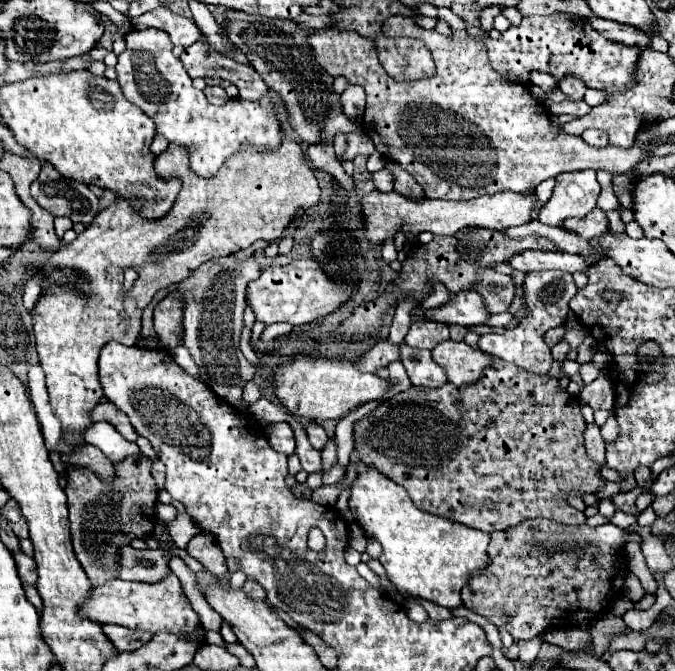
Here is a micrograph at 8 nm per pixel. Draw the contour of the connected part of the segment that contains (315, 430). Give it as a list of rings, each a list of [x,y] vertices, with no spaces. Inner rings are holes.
[[[310,423],[308,427],[306,427],[306,433],[308,433],[308,439],[310,439],[310,443],[312,443],[312,447],[316,447],[318,451],[322,451],[324,449],[324,445],[328,443],[328,435],[326,435],[326,431],[320,427],[320,425],[316,425],[316,423]]]

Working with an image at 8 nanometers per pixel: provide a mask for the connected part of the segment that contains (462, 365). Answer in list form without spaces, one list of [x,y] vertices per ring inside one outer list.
[[[450,339],[432,349],[432,357],[446,369],[448,381],[456,385],[474,383],[480,377],[482,369],[494,363],[494,357],[490,353],[472,349],[466,343],[456,343]]]

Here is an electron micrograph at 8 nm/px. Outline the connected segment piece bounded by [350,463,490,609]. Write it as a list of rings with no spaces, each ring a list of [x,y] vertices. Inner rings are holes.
[[[362,463],[350,489],[350,511],[362,529],[380,541],[380,563],[406,599],[426,599],[440,607],[456,609],[462,605],[460,591],[470,581],[472,571],[488,567],[488,533],[420,511],[400,485]]]

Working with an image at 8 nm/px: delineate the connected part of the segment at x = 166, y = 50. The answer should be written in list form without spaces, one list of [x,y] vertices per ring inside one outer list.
[[[132,29],[126,35],[126,51],[118,55],[116,73],[126,99],[156,123],[156,135],[188,149],[190,169],[200,177],[216,175],[228,155],[238,153],[242,147],[276,151],[282,143],[282,127],[268,95],[262,95],[260,101],[236,97],[224,105],[212,105],[192,85],[180,59],[172,55],[170,37],[160,29]]]

